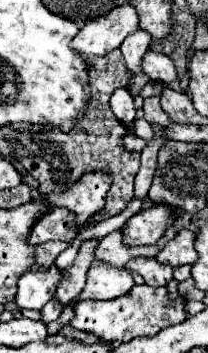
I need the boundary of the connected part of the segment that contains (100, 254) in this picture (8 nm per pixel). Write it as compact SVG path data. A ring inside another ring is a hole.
M114 231L110 235L106 235L104 239L100 239L98 247L96 247L96 261L114 265L114 267L124 267L130 259L144 255L144 257L156 257L156 253L168 243L168 237L162 237L156 245L152 247L124 247L122 243L122 235L120 231Z

